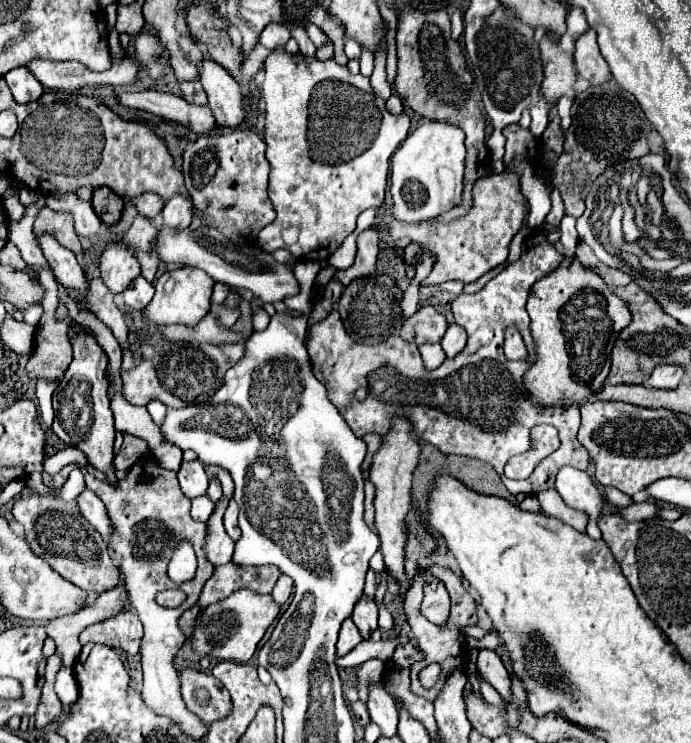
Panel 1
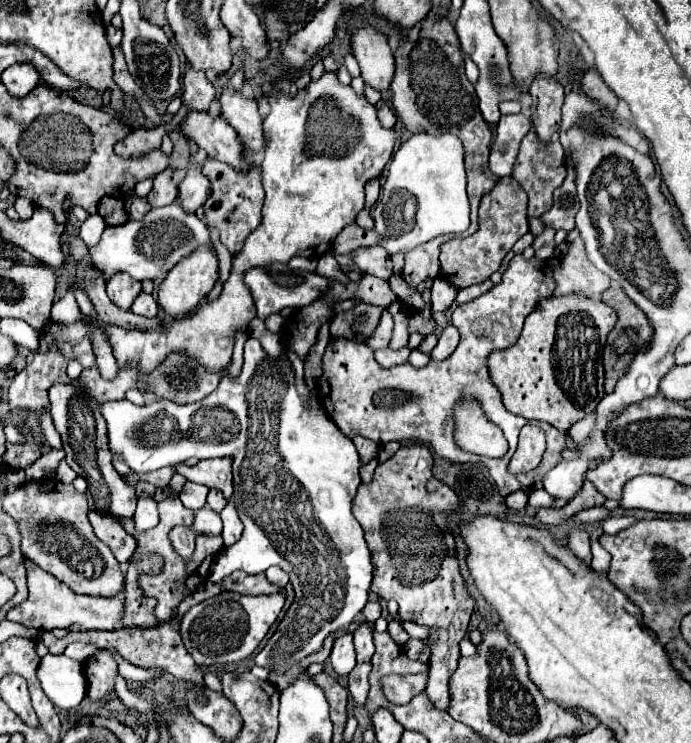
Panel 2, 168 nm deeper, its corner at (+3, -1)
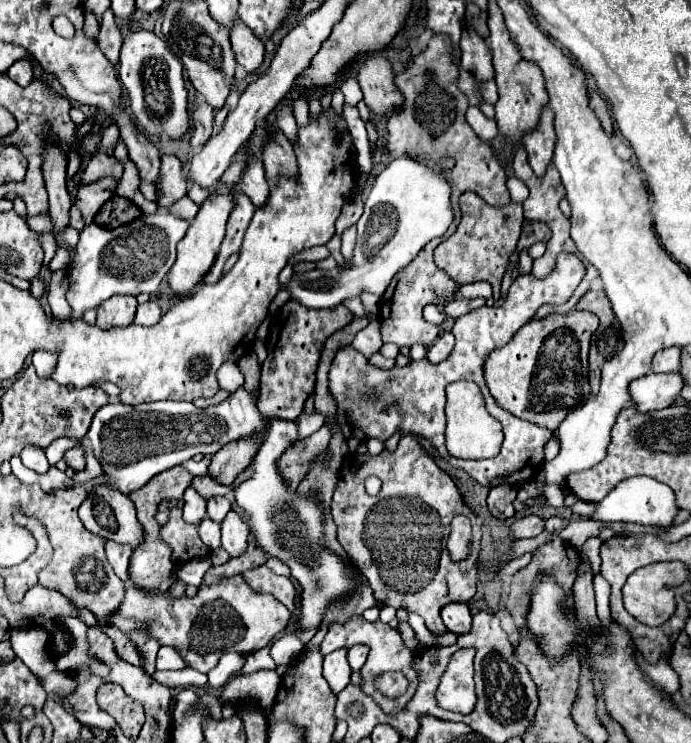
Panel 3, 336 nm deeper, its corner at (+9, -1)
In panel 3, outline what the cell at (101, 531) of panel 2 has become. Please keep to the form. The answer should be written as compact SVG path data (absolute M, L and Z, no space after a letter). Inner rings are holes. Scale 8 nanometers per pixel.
M106 541L106 557L108 563L112 565L114 573L128 583L128 563L130 563L132 549L128 545L118 545L114 541Z

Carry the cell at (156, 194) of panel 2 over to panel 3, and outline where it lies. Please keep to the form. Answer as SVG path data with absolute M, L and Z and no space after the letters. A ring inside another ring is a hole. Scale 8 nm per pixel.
M162 155L162 169L160 169L160 197L158 205L168 207L174 201L182 199L188 193L188 181L182 173L182 163L174 155Z

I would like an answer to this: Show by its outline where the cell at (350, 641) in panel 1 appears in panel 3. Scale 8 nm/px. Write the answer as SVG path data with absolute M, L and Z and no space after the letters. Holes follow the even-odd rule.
M338 649L324 657L324 679L334 693L340 693L350 683L350 665L346 661L346 649Z

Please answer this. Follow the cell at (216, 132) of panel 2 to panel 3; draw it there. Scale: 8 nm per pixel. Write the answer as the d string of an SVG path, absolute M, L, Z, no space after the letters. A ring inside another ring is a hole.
M248 157L248 169L242 175L240 193L244 193L258 209L266 205L266 199L270 195L270 183L264 177L264 167L262 167L260 159Z

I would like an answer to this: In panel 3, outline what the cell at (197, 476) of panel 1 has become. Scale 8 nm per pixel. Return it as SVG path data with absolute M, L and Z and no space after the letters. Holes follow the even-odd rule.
M192 487L184 493L184 521L198 525L206 517L206 499L200 497Z

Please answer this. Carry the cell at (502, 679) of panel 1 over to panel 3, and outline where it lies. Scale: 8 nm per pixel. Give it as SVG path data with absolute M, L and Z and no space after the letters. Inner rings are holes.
M450 603L450 605L442 607L442 621L448 631L460 635L460 633L470 631L472 615L470 615L470 609L466 603Z

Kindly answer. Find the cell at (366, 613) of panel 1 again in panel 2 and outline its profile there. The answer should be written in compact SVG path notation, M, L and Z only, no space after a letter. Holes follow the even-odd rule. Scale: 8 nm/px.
M362 621L360 627L354 631L354 645L356 645L356 653L358 653L358 663L372 659L374 643L372 643L372 627L370 627L370 623Z

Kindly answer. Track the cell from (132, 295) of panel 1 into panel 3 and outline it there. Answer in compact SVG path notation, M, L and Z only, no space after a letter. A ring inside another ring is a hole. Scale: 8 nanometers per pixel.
M148 301L144 305L138 305L138 311L136 311L136 325L144 325L144 327L152 327L160 321L162 317L162 311L158 307L156 301Z

